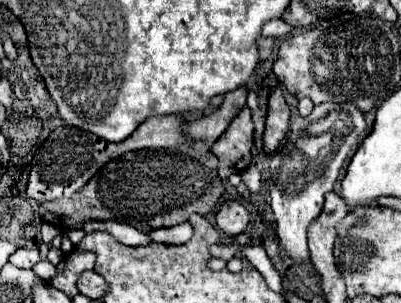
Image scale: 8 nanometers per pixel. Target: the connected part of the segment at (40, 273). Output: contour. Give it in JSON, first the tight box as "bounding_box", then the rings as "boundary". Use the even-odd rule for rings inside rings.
{"bounding_box":[32,260,56,282],"boundary":[[[48,260],[38,262],[32,270],[34,270],[34,272],[36,272],[36,276],[38,276],[40,280],[44,280],[44,282],[48,282],[48,280],[52,280],[52,276],[56,276],[56,266],[54,266],[54,264],[50,264]]]}

